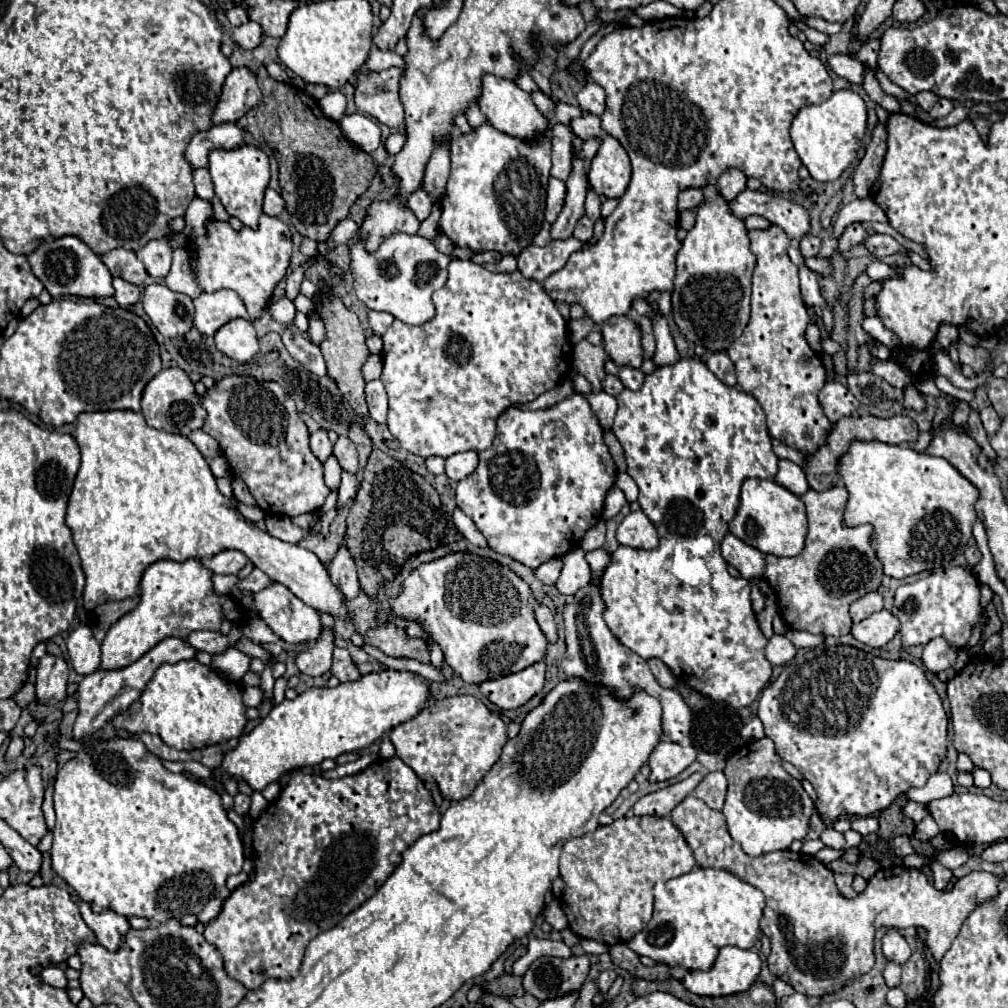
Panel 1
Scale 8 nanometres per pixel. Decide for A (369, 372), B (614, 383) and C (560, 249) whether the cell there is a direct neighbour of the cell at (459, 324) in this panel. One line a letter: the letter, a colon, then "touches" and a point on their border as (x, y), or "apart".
A: touches (382, 366)
B: apart
C: touches (527, 277)

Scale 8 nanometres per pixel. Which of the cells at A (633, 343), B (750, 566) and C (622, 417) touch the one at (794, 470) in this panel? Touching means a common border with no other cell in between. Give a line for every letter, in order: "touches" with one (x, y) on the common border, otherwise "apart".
A: apart
B: apart
C: touches (777, 469)

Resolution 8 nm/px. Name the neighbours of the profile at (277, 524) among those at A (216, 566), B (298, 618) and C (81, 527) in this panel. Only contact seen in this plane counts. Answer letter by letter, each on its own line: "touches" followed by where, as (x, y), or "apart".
A: apart
B: apart
C: touches (280, 539)

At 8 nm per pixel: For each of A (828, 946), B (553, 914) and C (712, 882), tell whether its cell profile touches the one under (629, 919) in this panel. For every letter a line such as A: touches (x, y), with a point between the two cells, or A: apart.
A: touches (684, 839)
B: touches (564, 913)
C: touches (652, 897)

